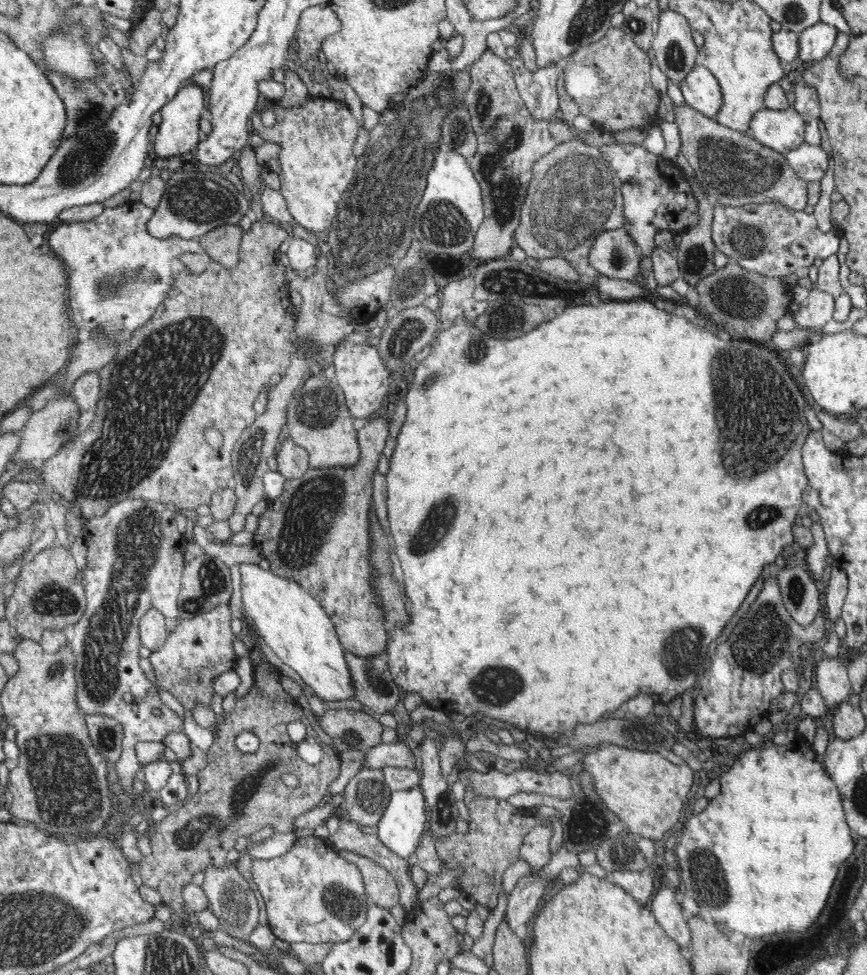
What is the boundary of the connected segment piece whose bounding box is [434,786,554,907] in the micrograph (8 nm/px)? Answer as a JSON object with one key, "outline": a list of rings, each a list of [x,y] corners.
{"outline":[[[469,786],[465,787],[463,802],[463,807],[459,804],[453,805],[461,810],[467,819],[468,832],[456,832],[442,838],[434,836],[436,850],[446,868],[464,868],[464,876],[460,878],[460,890],[462,889],[467,897],[473,897],[477,903],[493,907],[502,889],[505,869],[518,860],[520,848],[528,832],[538,824],[551,828],[553,832],[554,829],[549,819],[543,818],[535,807],[520,810],[518,806],[512,807],[506,800],[479,796]]]}

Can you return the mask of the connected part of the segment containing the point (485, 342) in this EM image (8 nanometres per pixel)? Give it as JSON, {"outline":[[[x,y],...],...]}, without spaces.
{"outline":[[[630,299],[630,300],[627,300],[627,301],[618,301],[618,300],[612,300],[612,301],[606,301],[606,302],[604,302],[604,301],[603,301],[603,300],[602,300],[602,302],[600,302],[600,303],[598,303],[598,304],[597,304],[597,305],[578,305],[578,306],[570,306],[570,307],[568,307],[568,308],[566,308],[566,310],[563,310],[563,311],[560,311],[560,312],[559,312],[559,313],[558,313],[558,312],[555,312],[555,313],[553,313],[553,317],[552,317],[552,318],[551,318],[551,319],[550,319],[550,320],[549,320],[549,321],[548,321],[548,322],[543,322],[543,323],[542,323],[542,324],[540,324],[540,326],[537,326],[537,327],[536,327],[536,329],[534,329],[534,330],[532,330],[532,331],[530,331],[530,332],[528,332],[528,334],[524,334],[524,335],[522,335],[522,336],[520,336],[520,338],[512,338],[512,340],[496,340],[496,339],[494,339],[494,338],[492,338],[492,337],[490,337],[490,336],[486,336],[486,334],[484,334],[484,333],[482,333],[482,332],[480,332],[480,331],[478,331],[478,330],[476,330],[476,327],[475,327],[475,326],[474,326],[474,323],[475,323],[475,321],[474,321],[474,320],[467,320],[467,318],[464,318],[464,317],[463,317],[463,316],[458,316],[458,318],[456,318],[456,320],[454,320],[454,326],[452,326],[452,328],[450,328],[450,329],[447,329],[447,330],[442,330],[442,331],[440,331],[440,332],[439,332],[439,333],[438,333],[438,334],[437,334],[437,338],[436,338],[436,340],[434,340],[434,342],[433,342],[433,343],[432,343],[432,344],[431,344],[431,345],[430,345],[430,354],[428,354],[428,356],[423,356],[423,355],[422,355],[422,356],[420,356],[420,358],[419,358],[419,359],[418,359],[418,360],[417,360],[417,362],[416,362],[416,363],[415,363],[415,366],[414,366],[414,370],[415,370],[415,371],[414,371],[414,380],[412,380],[412,384],[410,384],[410,385],[409,385],[409,389],[408,389],[408,393],[407,393],[407,394],[406,394],[406,402],[405,402],[405,403],[406,403],[406,406],[407,406],[407,407],[408,407],[408,410],[407,410],[407,413],[406,413],[406,419],[405,419],[405,420],[404,420],[404,423],[403,423],[403,426],[402,426],[402,427],[401,427],[401,429],[400,429],[400,431],[399,431],[399,434],[398,434],[398,436],[397,436],[397,438],[396,438],[396,442],[395,442],[395,450],[394,450],[394,452],[393,452],[393,454],[392,454],[392,456],[391,456],[391,459],[390,459],[390,460],[389,460],[389,464],[390,464],[390,470],[388,470],[388,474],[387,474],[387,475],[386,475],[386,480],[387,480],[387,511],[388,511],[388,520],[389,520],[389,530],[390,530],[390,538],[391,538],[391,542],[393,542],[393,550],[394,550],[394,557],[395,557],[395,559],[396,559],[396,563],[397,563],[397,569],[398,569],[398,571],[399,571],[399,578],[400,578],[400,579],[402,579],[402,581],[403,581],[403,583],[404,583],[404,586],[405,586],[405,591],[406,591],[406,595],[407,595],[407,596],[408,596],[408,598],[410,598],[410,600],[411,600],[411,607],[412,607],[412,614],[410,614],[410,616],[409,616],[409,619],[408,619],[408,620],[407,620],[407,624],[406,624],[406,628],[398,628],[398,630],[394,630],[394,632],[390,632],[390,638],[387,638],[387,648],[386,648],[386,650],[388,650],[388,652],[386,652],[386,653],[387,653],[387,655],[388,655],[388,665],[390,665],[390,673],[392,673],[392,677],[394,677],[394,682],[396,682],[396,685],[398,685],[398,689],[400,689],[400,692],[402,692],[402,694],[406,694],[406,693],[407,693],[407,692],[418,692],[418,693],[419,693],[419,694],[420,694],[420,695],[421,695],[421,697],[422,697],[422,698],[423,698],[423,700],[424,700],[424,702],[423,702],[423,703],[422,703],[422,704],[427,704],[427,705],[430,705],[430,706],[432,706],[432,707],[433,707],[433,708],[435,708],[435,709],[440,709],[440,710],[442,710],[442,711],[443,711],[443,712],[444,712],[444,713],[445,713],[445,712],[446,712],[446,711],[448,711],[448,710],[450,710],[450,712],[452,712],[452,711],[456,711],[456,712],[460,712],[460,713],[462,713],[462,714],[464,714],[464,715],[465,715],[465,716],[466,716],[466,718],[468,718],[468,719],[469,719],[469,718],[498,718],[498,720],[502,720],[502,722],[506,722],[506,724],[512,724],[512,726],[518,726],[518,728],[522,728],[522,730],[528,730],[528,732],[542,732],[542,734],[530,734],[530,738],[533,738],[533,737],[535,737],[535,736],[548,736],[548,738],[544,738],[544,742],[545,742],[545,743],[546,743],[546,744],[547,744],[547,745],[548,745],[548,746],[555,746],[555,744],[554,744],[554,743],[555,743],[555,742],[552,742],[552,744],[550,744],[550,736],[554,736],[554,738],[558,738],[558,740],[559,740],[559,739],[560,739],[560,738],[562,738],[562,737],[564,737],[564,736],[566,736],[566,738],[568,738],[568,736],[571,736],[571,737],[572,737],[572,732],[573,732],[573,730],[574,730],[574,727],[575,727],[575,725],[576,725],[576,724],[577,724],[577,723],[579,723],[579,722],[580,722],[580,723],[589,723],[589,724],[593,724],[593,723],[594,723],[594,722],[596,722],[596,721],[599,721],[599,720],[600,720],[600,719],[602,719],[602,718],[604,718],[604,716],[609,716],[609,715],[611,715],[611,714],[612,714],[612,713],[613,713],[613,712],[614,712],[614,711],[616,711],[616,710],[618,710],[618,708],[620,708],[620,705],[621,705],[621,704],[622,704],[622,703],[623,703],[623,702],[624,702],[624,701],[627,701],[627,700],[628,700],[628,699],[629,699],[629,698],[632,698],[632,696],[636,696],[636,694],[640,694],[640,692],[644,692],[644,694],[646,694],[646,695],[648,695],[648,696],[651,696],[651,697],[652,697],[652,698],[653,698],[653,699],[654,699],[654,700],[655,700],[655,701],[656,701],[656,702],[658,702],[658,703],[662,703],[662,702],[663,702],[663,703],[664,703],[664,704],[668,704],[668,703],[669,703],[669,702],[670,702],[670,701],[672,701],[672,700],[673,700],[673,699],[674,699],[674,698],[676,698],[676,697],[678,697],[678,696],[680,696],[680,694],[682,694],[682,693],[683,693],[683,692],[686,692],[686,691],[690,691],[690,688],[693,688],[693,686],[694,686],[694,682],[696,682],[696,672],[701,672],[701,669],[702,669],[702,668],[703,668],[703,666],[698,666],[698,664],[700,664],[700,662],[702,662],[702,658],[704,658],[704,656],[706,656],[706,650],[708,650],[708,644],[710,644],[710,642],[712,642],[712,640],[716,640],[716,636],[720,636],[720,632],[722,632],[722,628],[724,628],[724,626],[726,626],[726,624],[728,624],[728,622],[730,622],[730,618],[732,618],[732,616],[734,616],[734,614],[736,614],[736,610],[738,610],[738,608],[740,608],[740,604],[742,604],[742,602],[744,602],[744,598],[746,598],[746,596],[748,596],[748,590],[750,590],[750,588],[752,588],[752,584],[754,584],[754,582],[756,582],[756,580],[758,580],[758,574],[762,574],[762,568],[764,568],[764,566],[766,566],[766,564],[772,564],[772,562],[775,562],[775,560],[776,560],[776,558],[778,558],[778,556],[780,556],[780,554],[782,554],[782,552],[784,552],[784,548],[786,548],[786,546],[790,546],[790,544],[792,544],[792,543],[793,543],[793,542],[794,542],[794,541],[795,541],[795,538],[794,538],[794,537],[793,537],[793,532],[792,532],[792,528],[793,528],[793,526],[794,526],[794,519],[795,519],[795,518],[796,518],[796,516],[798,516],[798,514],[799,514],[799,513],[800,513],[800,505],[801,505],[801,503],[802,503],[802,502],[803,502],[803,492],[804,492],[804,491],[805,491],[805,490],[806,490],[806,485],[808,485],[808,477],[806,477],[806,473],[804,473],[804,464],[803,464],[803,458],[802,458],[802,449],[803,449],[803,444],[804,444],[804,441],[805,441],[805,440],[806,440],[806,438],[807,438],[807,436],[808,436],[808,434],[810,434],[810,432],[811,432],[811,431],[812,431],[812,428],[811,428],[811,426],[810,426],[810,425],[809,425],[809,424],[808,424],[808,421],[807,421],[807,420],[806,420],[806,418],[805,418],[805,410],[806,410],[806,408],[808,408],[808,405],[807,405],[807,403],[806,403],[806,400],[805,400],[805,399],[804,399],[804,396],[803,396],[803,394],[802,394],[802,392],[801,392],[801,391],[800,391],[800,388],[799,388],[799,387],[798,387],[798,385],[796,385],[796,382],[795,382],[795,380],[794,380],[794,379],[793,379],[793,376],[791,376],[791,375],[790,375],[790,374],[789,374],[789,373],[788,373],[788,372],[787,372],[787,370],[788,370],[788,364],[787,364],[787,358],[786,358],[786,357],[785,357],[785,356],[783,356],[783,355],[782,355],[782,354],[780,354],[780,353],[776,353],[776,352],[770,352],[770,350],[768,350],[768,348],[764,348],[764,346],[763,346],[763,345],[764,345],[764,343],[761,343],[761,342],[755,342],[755,341],[753,341],[753,340],[744,340],[744,338],[742,338],[742,337],[732,337],[732,339],[730,339],[730,340],[722,340],[722,338],[718,338],[718,336],[716,336],[716,334],[712,334],[712,332],[710,332],[710,330],[706,330],[706,328],[705,328],[705,327],[704,327],[704,326],[696,326],[696,324],[694,324],[694,323],[692,323],[692,322],[691,322],[691,321],[690,321],[690,320],[689,320],[689,319],[688,319],[688,318],[685,318],[685,317],[682,317],[682,316],[680,316],[680,315],[676,315],[676,311],[675,311],[675,312],[674,312],[674,313],[672,313],[672,312],[668,312],[668,310],[661,310],[661,309],[660,309],[660,308],[657,308],[657,307],[656,307],[656,306],[655,306],[655,305],[654,305],[654,302],[653,302],[653,300],[648,300],[648,299]]]}

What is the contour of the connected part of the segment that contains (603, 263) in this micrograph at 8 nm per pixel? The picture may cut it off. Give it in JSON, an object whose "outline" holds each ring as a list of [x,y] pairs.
{"outline":[[[624,226],[602,231],[588,251],[590,266],[599,274],[629,281],[640,281],[644,277],[640,269],[642,253]]]}

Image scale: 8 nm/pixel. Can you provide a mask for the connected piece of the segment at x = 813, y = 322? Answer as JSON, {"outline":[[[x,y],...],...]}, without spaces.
{"outline":[[[818,288],[812,289],[807,298],[800,304],[798,312],[791,314],[797,323],[796,328],[812,328],[813,331],[820,331],[822,327],[833,318],[834,297],[828,292]]]}

